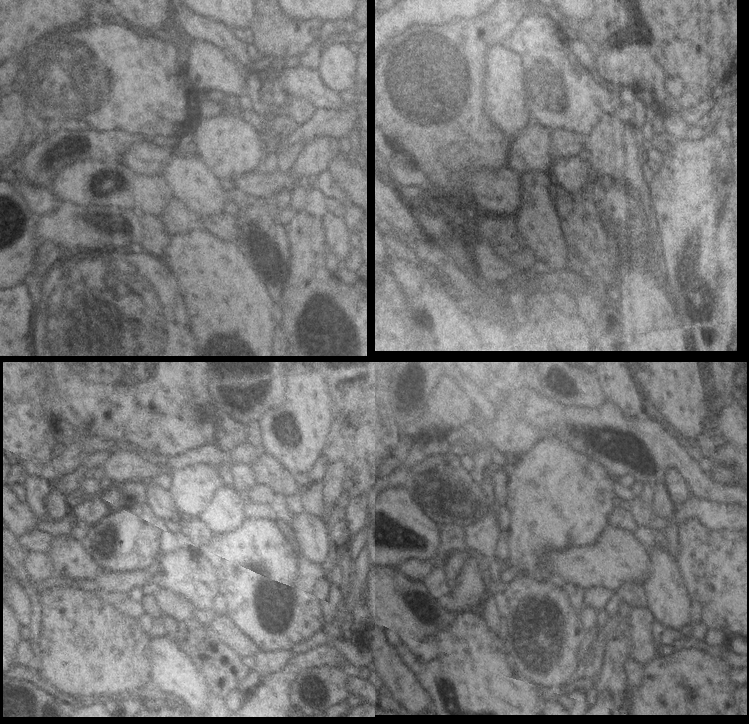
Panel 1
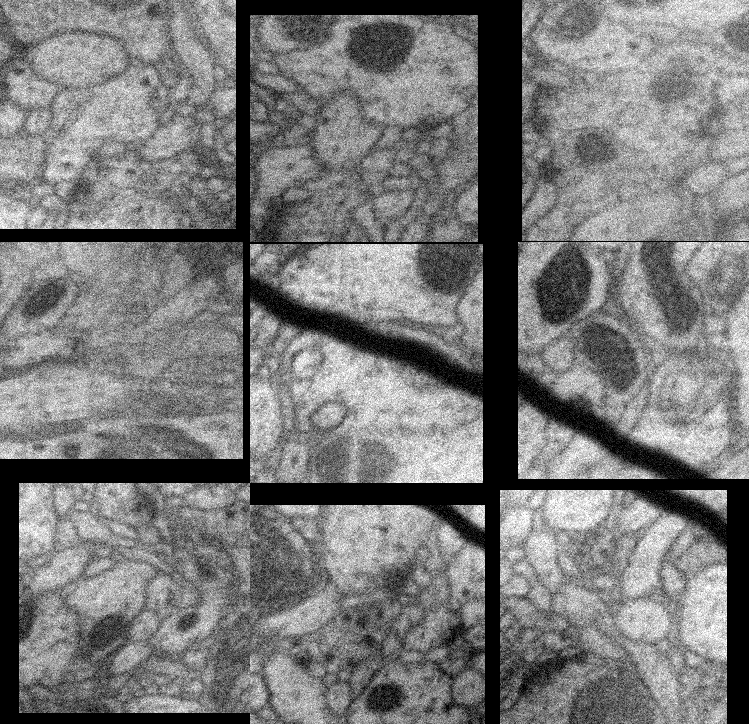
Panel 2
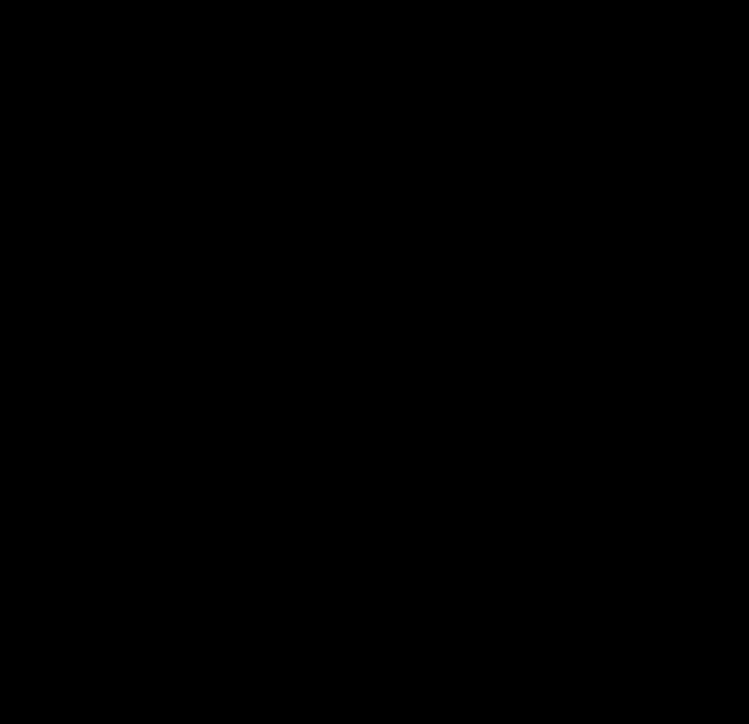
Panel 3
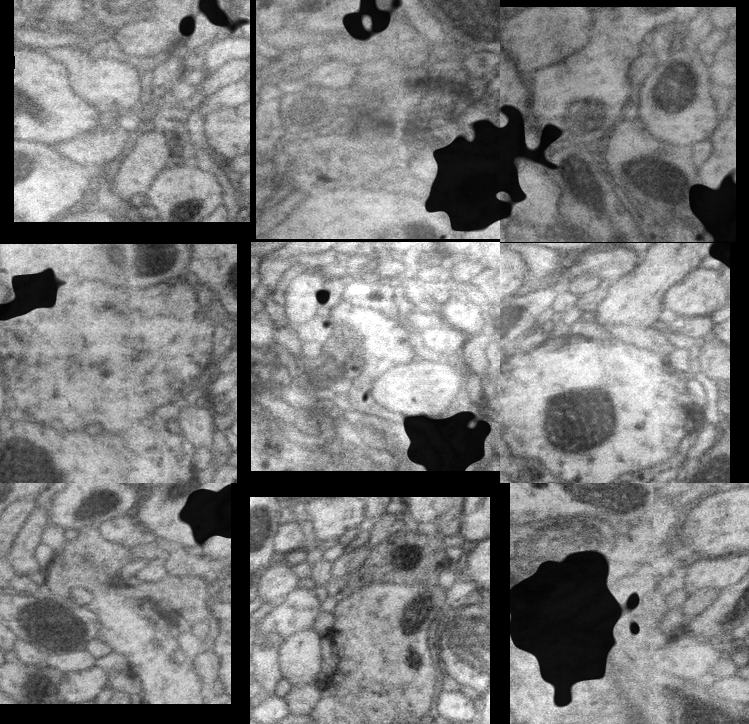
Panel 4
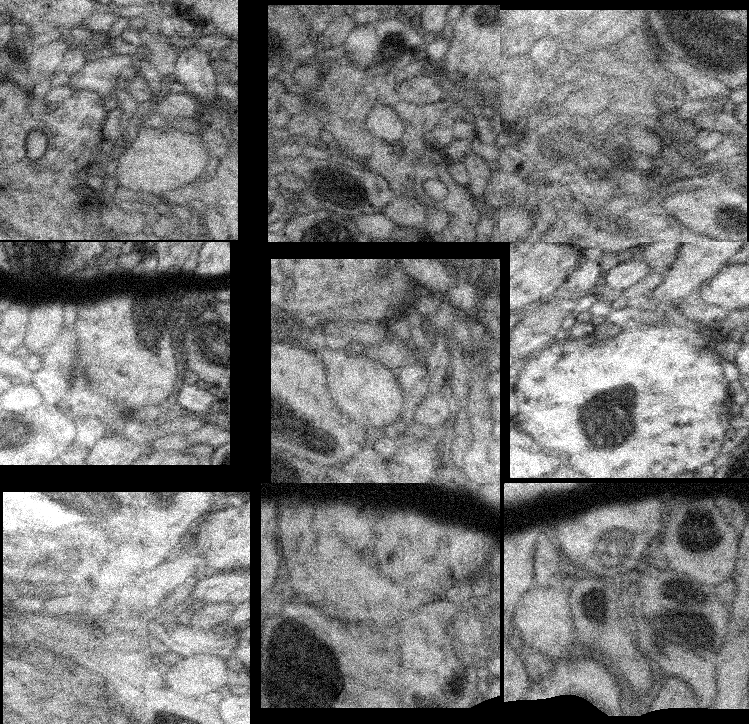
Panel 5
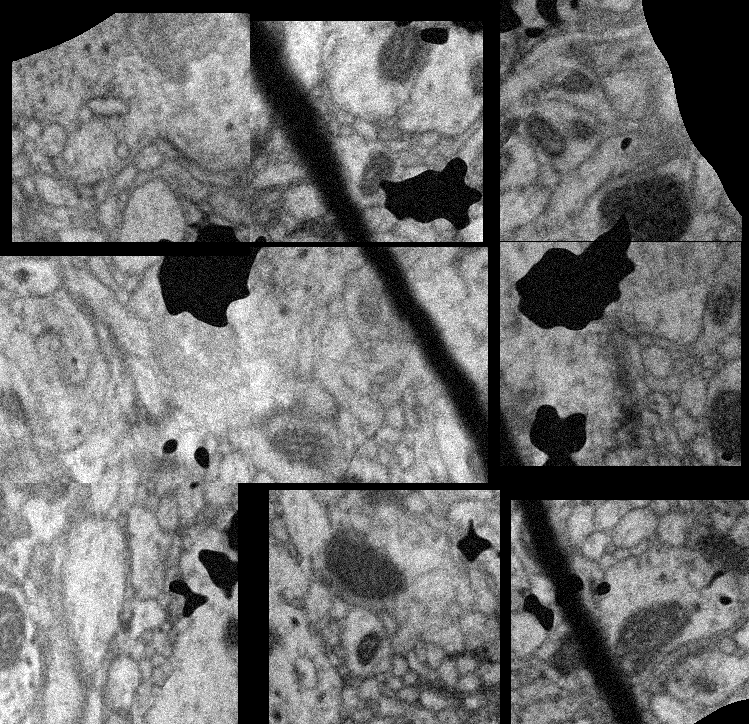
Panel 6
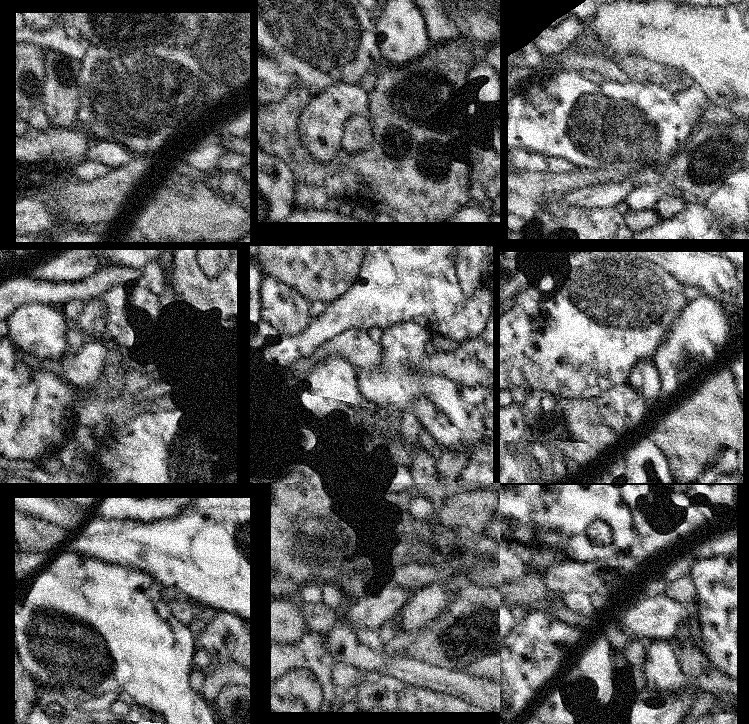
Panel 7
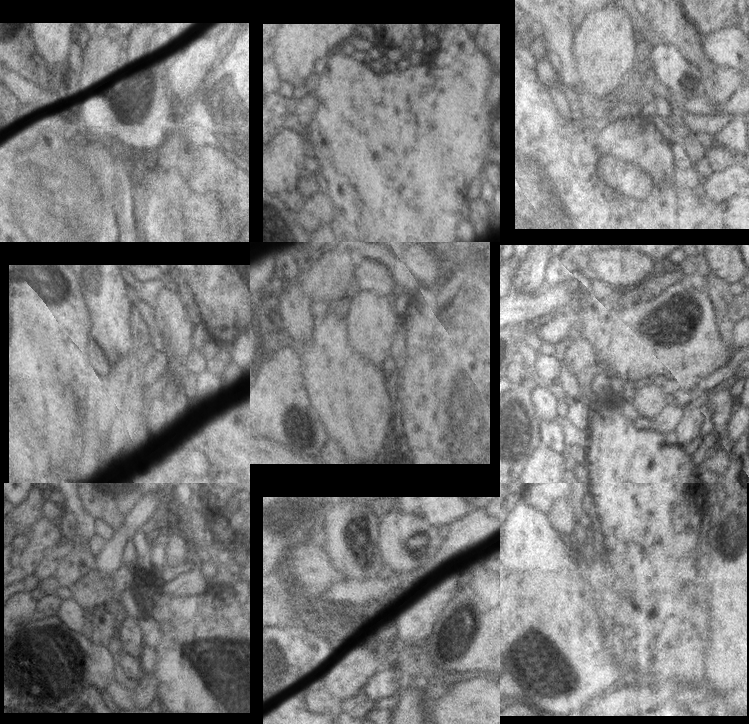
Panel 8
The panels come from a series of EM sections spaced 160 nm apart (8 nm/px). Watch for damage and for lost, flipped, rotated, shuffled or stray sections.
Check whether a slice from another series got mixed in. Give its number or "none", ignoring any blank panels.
7

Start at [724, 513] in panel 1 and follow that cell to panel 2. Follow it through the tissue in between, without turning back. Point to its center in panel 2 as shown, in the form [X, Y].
[386, 206]

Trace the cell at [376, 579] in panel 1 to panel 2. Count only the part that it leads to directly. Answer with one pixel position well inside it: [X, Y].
[105, 604]

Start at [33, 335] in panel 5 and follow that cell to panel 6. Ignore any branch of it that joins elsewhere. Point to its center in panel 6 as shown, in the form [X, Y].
[640, 526]

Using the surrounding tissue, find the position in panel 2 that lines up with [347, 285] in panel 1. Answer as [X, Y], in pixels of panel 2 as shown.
[720, 108]

